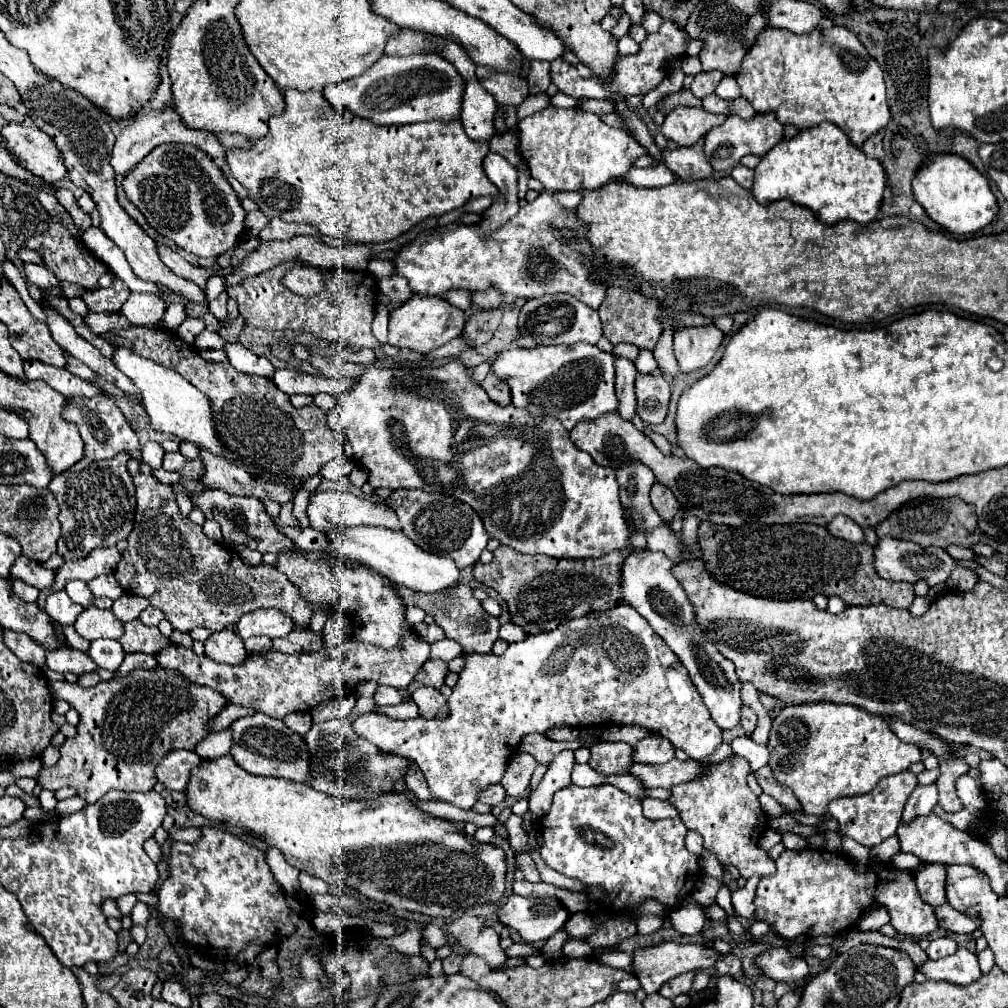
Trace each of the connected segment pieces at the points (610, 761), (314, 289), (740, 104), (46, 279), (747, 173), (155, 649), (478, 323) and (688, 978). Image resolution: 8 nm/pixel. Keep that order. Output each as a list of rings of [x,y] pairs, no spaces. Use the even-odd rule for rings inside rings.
[[[596,742],[590,746],[590,768],[600,774],[628,774],[634,748],[624,742]]]
[[[295,266],[282,280],[282,284],[300,296],[318,296],[324,292],[324,272],[316,266]]]
[[[736,98],[736,100],[730,100],[730,102],[728,102],[728,114],[736,114],[736,116],[748,120],[748,118],[752,118],[756,112],[752,110],[752,106],[750,106],[744,98]]]
[[[24,263],[24,274],[26,274],[28,284],[32,284],[32,286],[36,286],[36,288],[46,288],[46,290],[50,290],[52,296],[58,294],[58,284],[60,284],[60,280],[54,280],[54,278],[48,274],[48,270],[44,270],[44,266]]]
[[[738,164],[734,170],[732,170],[732,174],[730,174],[740,186],[744,186],[744,188],[752,188],[752,182],[754,182],[754,172],[750,170],[750,168],[746,168],[746,166],[742,166],[742,164]]]
[[[132,620],[124,624],[124,636],[118,640],[126,654],[158,654],[170,644],[170,638],[166,638],[156,626],[144,626],[140,620]]]
[[[492,308],[492,310],[474,310],[464,326],[464,336],[470,340],[474,346],[482,346],[490,342],[492,334],[500,326],[504,308]]]
[[[684,972],[684,974],[668,980],[666,984],[662,984],[662,988],[660,988],[658,992],[660,992],[664,998],[674,998],[674,996],[678,996],[678,994],[690,992],[692,982],[694,982],[694,972]]]

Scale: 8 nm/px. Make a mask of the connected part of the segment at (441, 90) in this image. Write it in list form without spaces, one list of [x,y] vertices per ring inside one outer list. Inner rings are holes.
[[[412,54],[412,56],[384,56],[376,62],[376,66],[372,66],[372,70],[366,70],[360,78],[352,78],[352,80],[344,80],[340,84],[332,84],[332,86],[326,86],[324,88],[324,98],[328,98],[328,102],[338,108],[338,110],[352,110],[352,114],[358,114],[360,118],[368,118],[372,120],[374,124],[380,124],[380,126],[390,126],[390,124],[414,124],[414,122],[432,122],[432,120],[452,120],[452,118],[458,118],[460,112],[462,112],[462,96],[464,96],[464,90],[466,90],[466,82],[464,78],[460,76],[460,72],[454,68],[454,64],[450,64],[448,60],[444,60],[442,56],[438,54]]]

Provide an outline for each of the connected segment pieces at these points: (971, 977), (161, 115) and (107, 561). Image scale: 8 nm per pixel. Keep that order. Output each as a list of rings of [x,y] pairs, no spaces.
[[[958,948],[956,954],[944,960],[936,960],[936,962],[930,960],[918,970],[924,972],[926,978],[930,980],[944,980],[958,986],[968,986],[982,978],[982,970],[980,970],[976,954],[966,948]]]
[[[170,102],[170,106],[166,106],[164,110],[152,110],[146,108],[136,120],[126,122],[116,138],[116,146],[112,150],[112,168],[116,170],[116,174],[126,174],[130,172],[142,158],[148,156],[148,152],[152,152],[156,146],[160,144],[168,144],[168,142],[180,142],[180,144],[192,144],[196,148],[200,148],[202,152],[206,152],[210,158],[224,158],[224,148],[222,144],[216,140],[214,134],[210,134],[208,130],[192,130],[188,126],[184,126],[182,118],[178,116],[174,104]]]
[[[96,548],[92,554],[78,562],[65,562],[55,574],[54,584],[50,588],[40,591],[37,604],[40,610],[44,610],[48,594],[63,590],[69,580],[84,580],[90,582],[100,574],[112,574],[120,562],[118,548]]]

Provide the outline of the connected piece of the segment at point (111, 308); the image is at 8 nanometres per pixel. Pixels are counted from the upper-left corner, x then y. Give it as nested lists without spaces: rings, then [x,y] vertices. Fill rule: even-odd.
[[[116,280],[110,288],[100,288],[94,292],[84,292],[82,300],[88,304],[90,312],[120,312],[122,304],[130,296],[128,286],[122,280]]]

